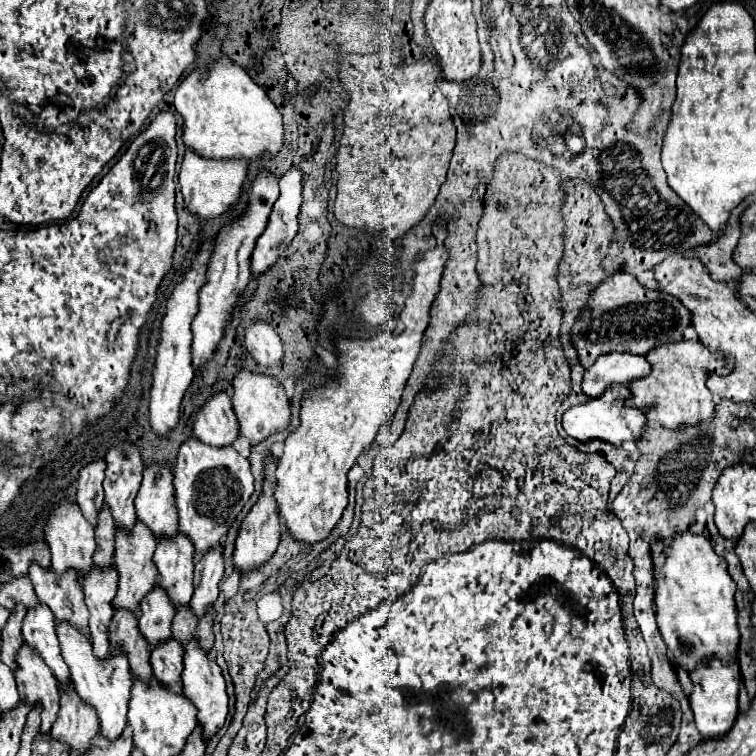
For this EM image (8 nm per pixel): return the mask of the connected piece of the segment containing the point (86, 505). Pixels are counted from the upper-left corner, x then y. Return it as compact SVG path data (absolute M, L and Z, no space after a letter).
M96 458L96 460L88 462L86 466L82 466L80 476L78 476L76 500L78 500L84 516L92 524L96 524L96 514L100 512L102 502L104 502L104 490L102 490L104 470L106 470L106 462L102 458Z

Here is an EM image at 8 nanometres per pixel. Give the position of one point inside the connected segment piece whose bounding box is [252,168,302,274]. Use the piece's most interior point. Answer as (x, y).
(282, 226)

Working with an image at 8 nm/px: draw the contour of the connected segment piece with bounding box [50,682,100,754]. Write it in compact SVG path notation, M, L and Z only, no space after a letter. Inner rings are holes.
M72 682L68 684L68 690L60 686L60 714L56 714L56 722L52 724L52 738L66 742L72 752L84 754L90 748L90 738L96 734L98 726L100 722L96 722L92 706L80 702Z

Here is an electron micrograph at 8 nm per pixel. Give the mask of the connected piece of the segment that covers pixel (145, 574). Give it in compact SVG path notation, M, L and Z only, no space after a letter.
M136 520L136 524L132 526L132 530L120 530L120 526L116 528L116 552L114 552L114 566L120 572L120 580L118 580L118 594L112 600L114 606L122 606L128 610L138 610L140 600L152 590L152 586L156 584L156 566L152 566L152 554L156 550L156 540L152 538L152 532L140 522Z

